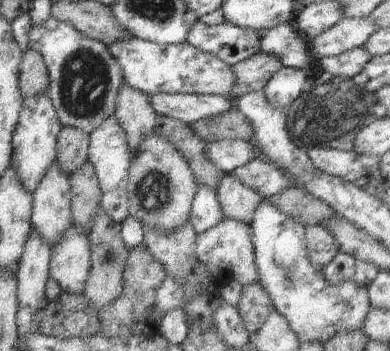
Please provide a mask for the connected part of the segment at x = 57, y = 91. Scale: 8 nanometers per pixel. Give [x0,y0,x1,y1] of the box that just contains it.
[29,17,124,135]

